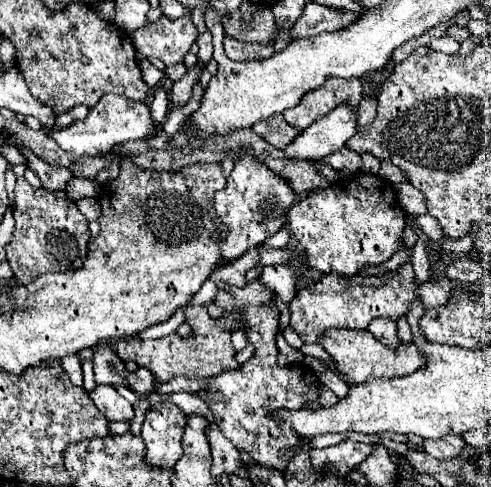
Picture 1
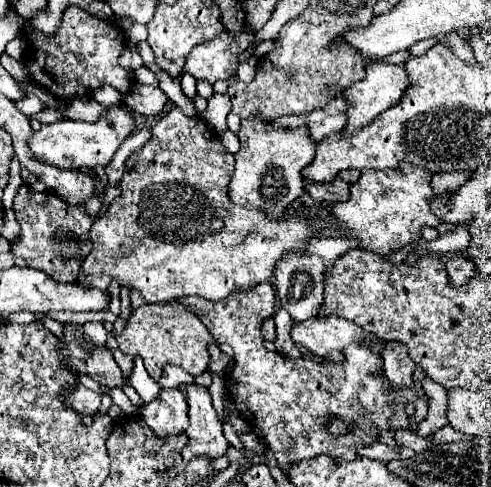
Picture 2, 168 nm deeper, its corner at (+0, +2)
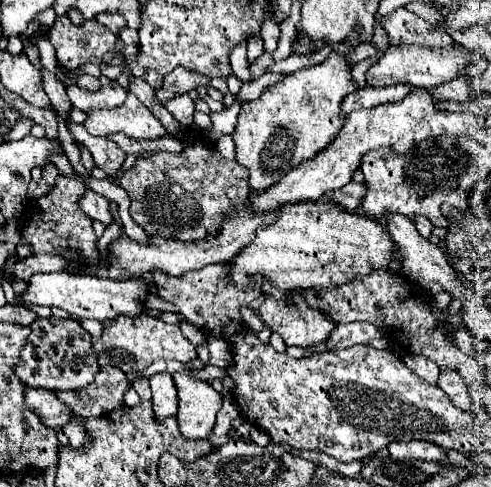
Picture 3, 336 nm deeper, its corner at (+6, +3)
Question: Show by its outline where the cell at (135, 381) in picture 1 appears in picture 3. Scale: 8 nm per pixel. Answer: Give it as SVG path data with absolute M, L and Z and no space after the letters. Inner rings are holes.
M38 317L32 325L32 333L28 343L22 349L20 361L16 365L16 375L20 377L22 385L28 389L82 389L88 387L100 371L98 355L92 347L92 337L88 331L74 319L60 319L60 317Z

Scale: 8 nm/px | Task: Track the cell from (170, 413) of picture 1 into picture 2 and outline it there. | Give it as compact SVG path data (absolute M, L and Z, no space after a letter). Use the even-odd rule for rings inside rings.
M164 388L158 400L140 406L144 422L154 434L182 434L188 426L188 406L186 398L178 388Z

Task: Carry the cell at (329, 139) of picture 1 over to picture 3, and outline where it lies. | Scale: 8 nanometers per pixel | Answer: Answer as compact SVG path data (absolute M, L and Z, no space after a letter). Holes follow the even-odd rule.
M418 45L410 47L390 47L378 63L374 63L366 71L366 85L368 87L378 87L378 85L398 85L398 81L406 81L414 87L438 87L446 81L456 79L458 71L462 71L468 63L472 63L472 51L468 51L462 45L450 47L450 49L424 49Z

